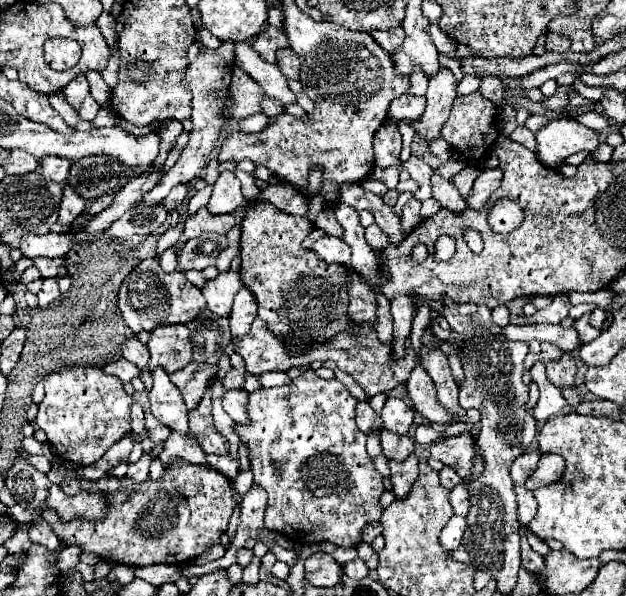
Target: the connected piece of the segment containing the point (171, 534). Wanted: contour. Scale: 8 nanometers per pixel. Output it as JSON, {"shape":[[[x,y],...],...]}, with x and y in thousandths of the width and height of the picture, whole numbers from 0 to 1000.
{"shape":[[[276,768],[254,805],[235,802],[232,809],[216,809],[203,799],[187,802],[171,795],[158,805],[104,802],[97,805],[97,819],[107,832],[117,832],[133,819],[174,826],[177,859],[161,876],[104,876],[88,856],[65,859],[65,869],[78,876],[88,899],[107,916],[126,916],[129,926],[145,926],[177,946],[238,950],[305,943],[337,916],[350,913],[350,899],[359,893],[372,859],[366,805],[350,789],[305,779],[292,768]]]}

